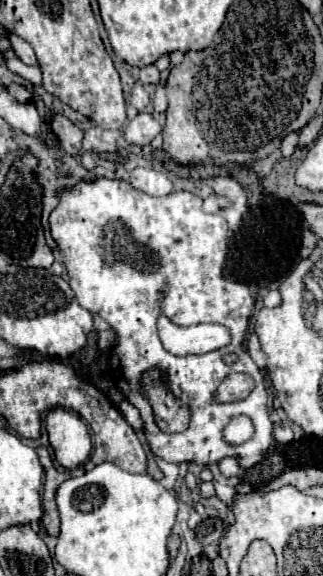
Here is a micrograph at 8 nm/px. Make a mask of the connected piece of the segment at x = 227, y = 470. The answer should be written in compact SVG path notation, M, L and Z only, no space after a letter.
M227 457L227 459L219 461L219 469L225 477L241 477L241 473L243 473L237 459L233 459L233 457Z

